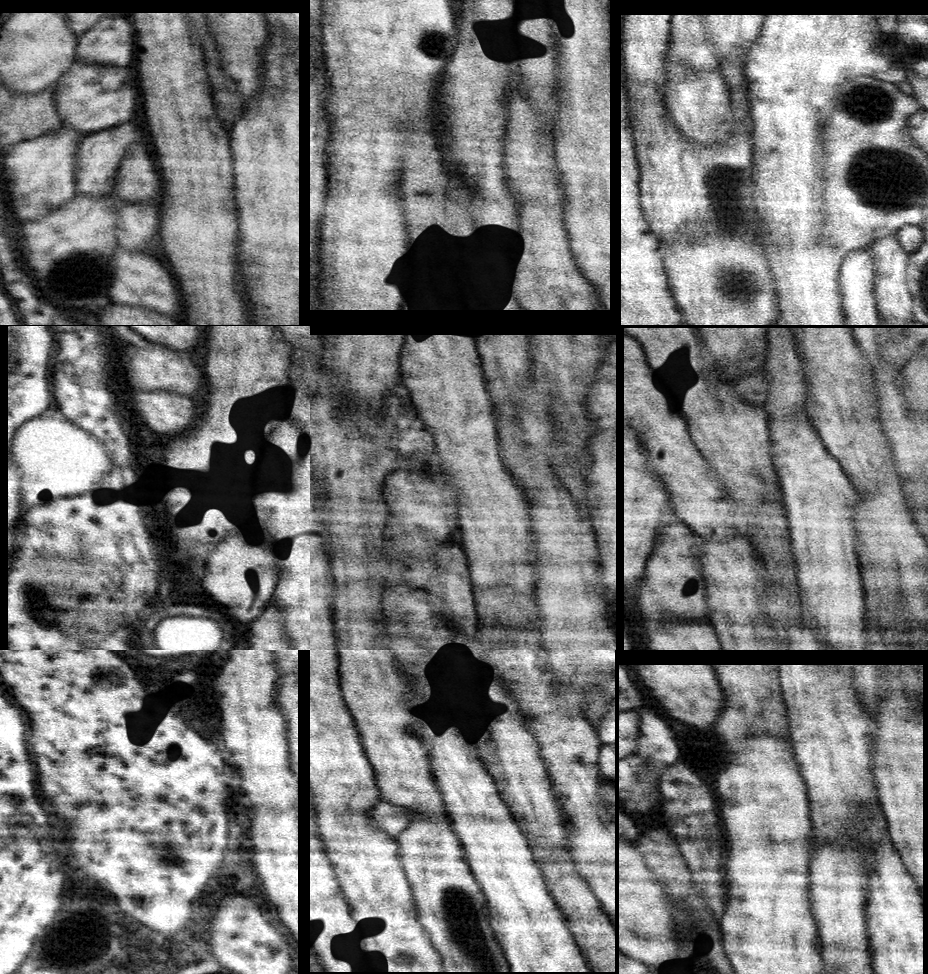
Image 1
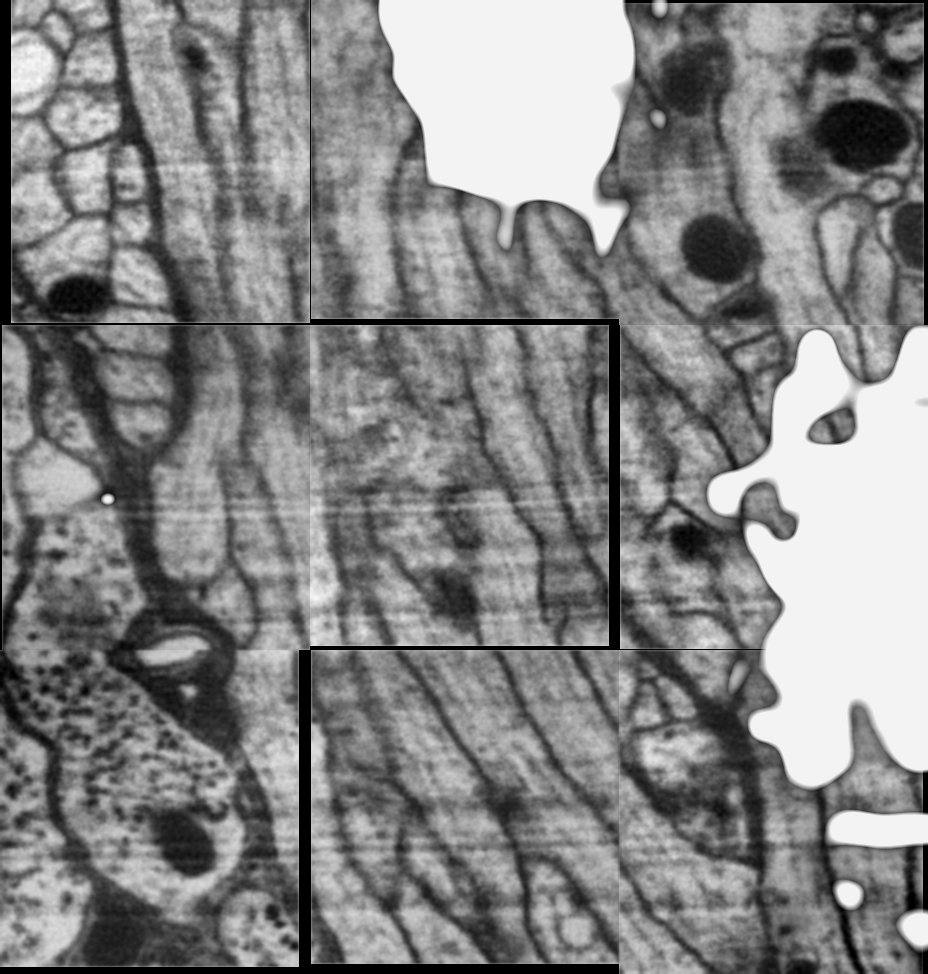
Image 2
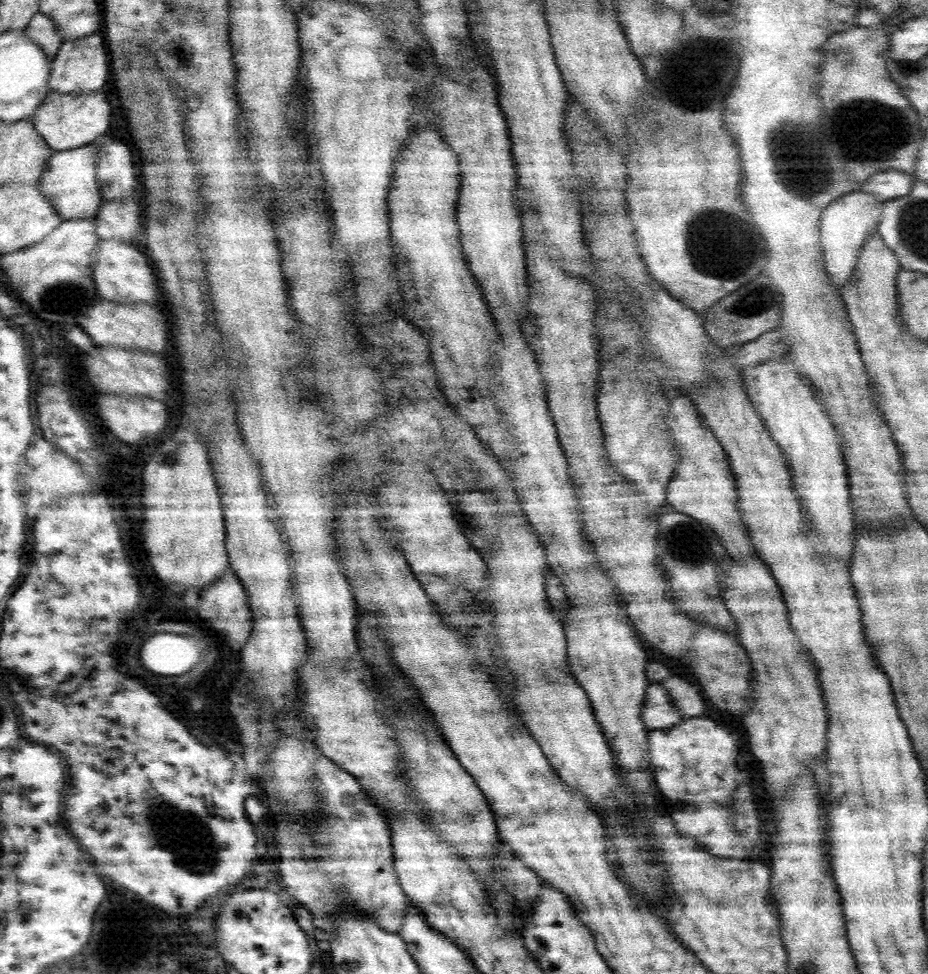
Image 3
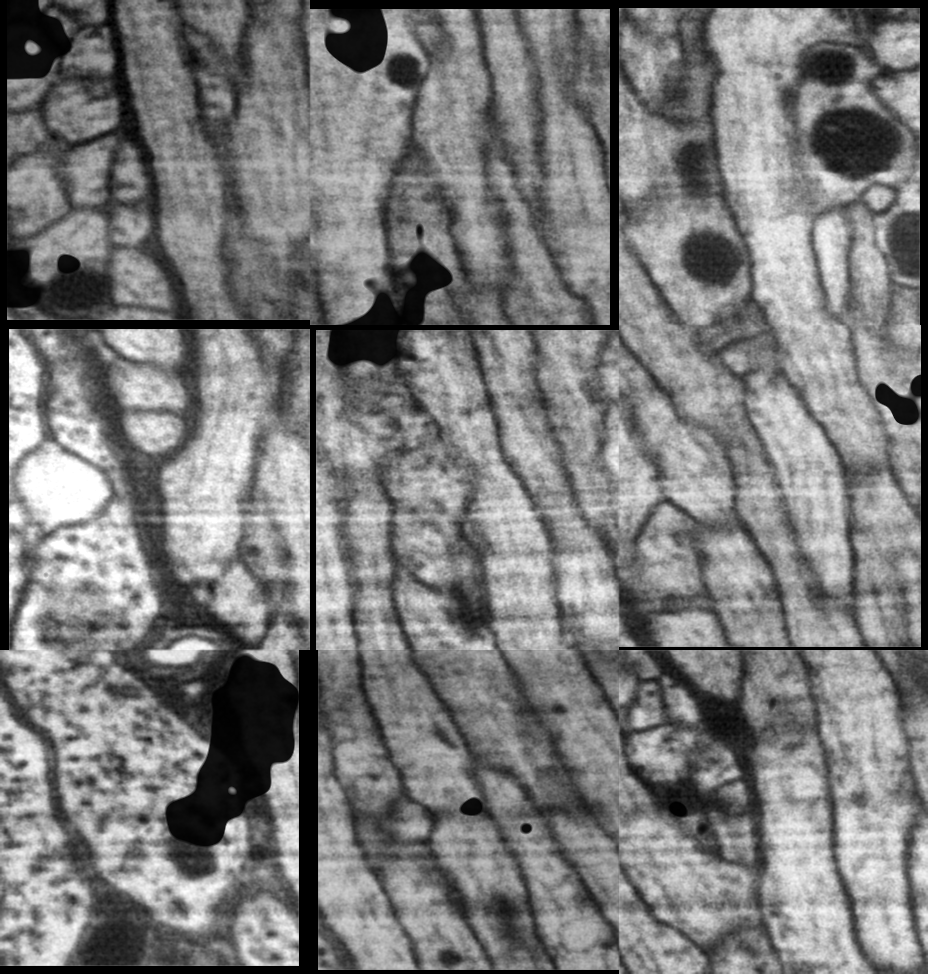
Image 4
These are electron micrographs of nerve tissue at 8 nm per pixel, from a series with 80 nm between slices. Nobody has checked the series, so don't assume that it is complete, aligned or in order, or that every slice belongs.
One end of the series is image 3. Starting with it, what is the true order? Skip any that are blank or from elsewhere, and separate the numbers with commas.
3, 2, 4, 1

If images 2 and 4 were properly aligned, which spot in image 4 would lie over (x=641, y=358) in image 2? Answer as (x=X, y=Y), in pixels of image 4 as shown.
(x=634, y=356)

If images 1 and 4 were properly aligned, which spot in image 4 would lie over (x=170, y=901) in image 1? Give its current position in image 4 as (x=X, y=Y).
(x=201, y=911)

